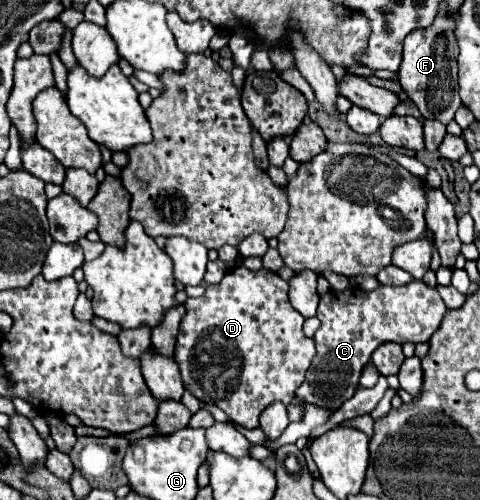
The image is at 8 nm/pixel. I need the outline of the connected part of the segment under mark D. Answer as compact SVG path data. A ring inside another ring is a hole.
M237 266L229 270L219 284L207 286L201 298L189 298L185 302L185 316L181 318L175 344L175 362L181 370L183 386L199 402L213 404L227 412L239 426L257 428L259 414L273 404L273 400L291 404L293 392L303 384L305 368L311 364L315 344L313 338L303 334L305 318L291 306L287 292L289 284L277 272L267 268L251 272L245 266Z

